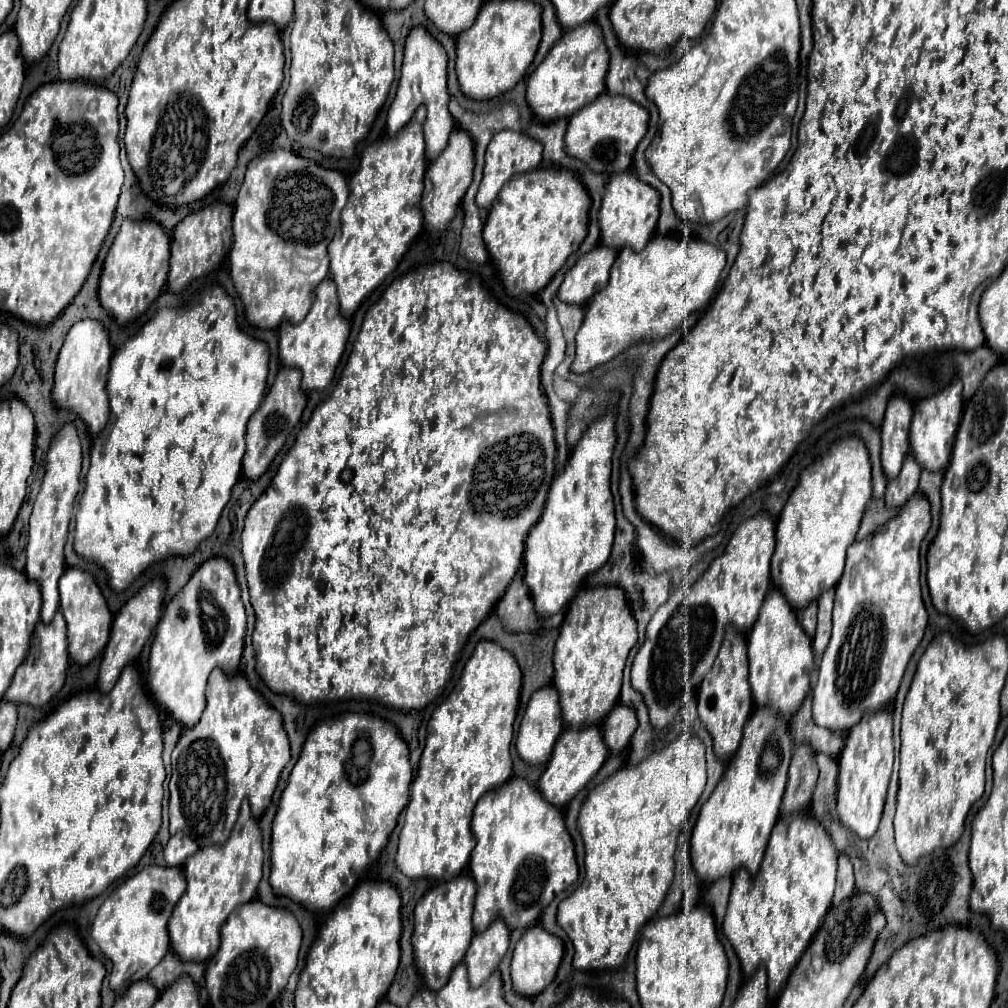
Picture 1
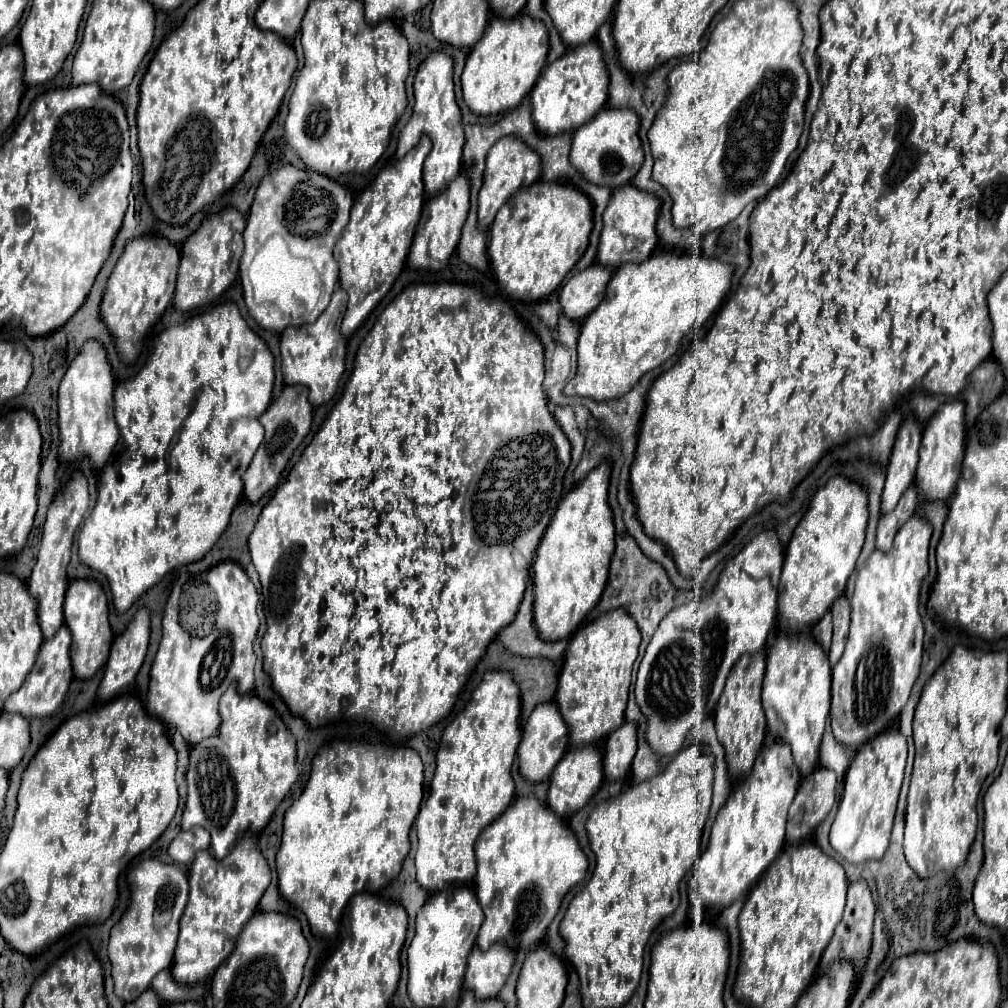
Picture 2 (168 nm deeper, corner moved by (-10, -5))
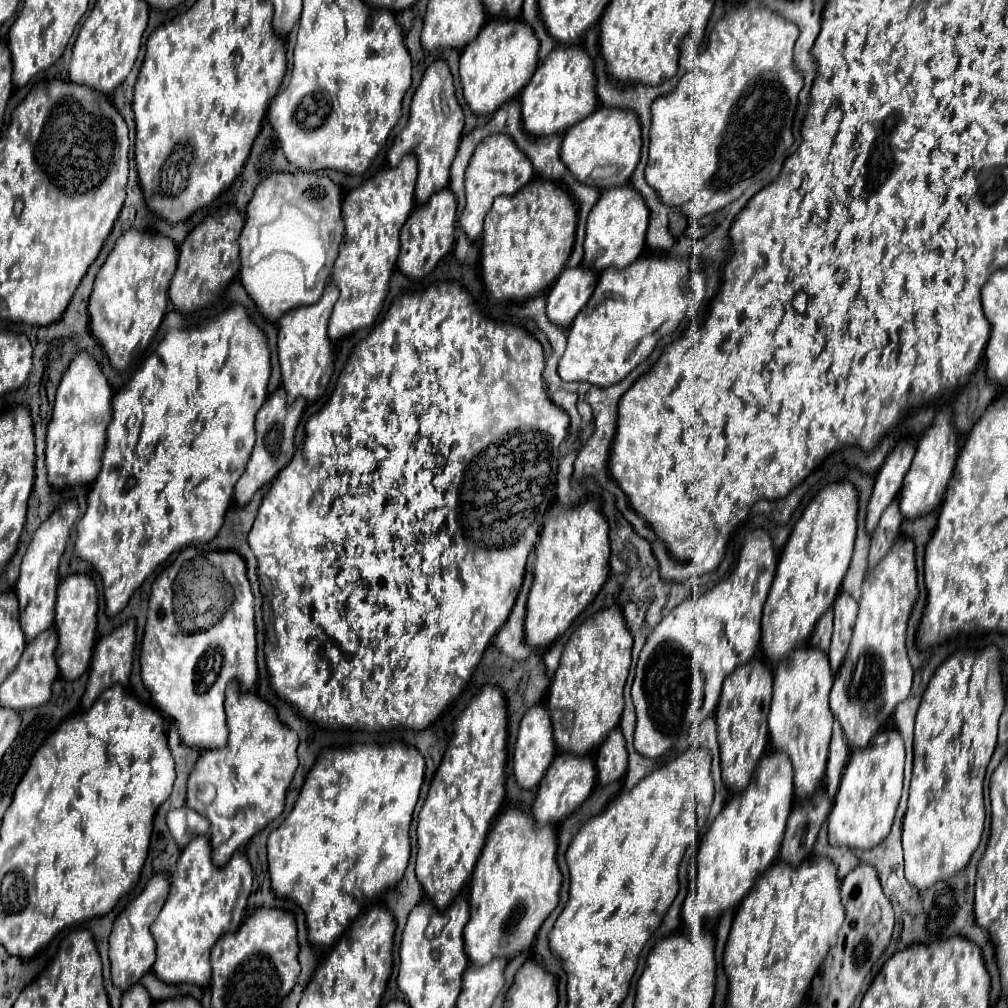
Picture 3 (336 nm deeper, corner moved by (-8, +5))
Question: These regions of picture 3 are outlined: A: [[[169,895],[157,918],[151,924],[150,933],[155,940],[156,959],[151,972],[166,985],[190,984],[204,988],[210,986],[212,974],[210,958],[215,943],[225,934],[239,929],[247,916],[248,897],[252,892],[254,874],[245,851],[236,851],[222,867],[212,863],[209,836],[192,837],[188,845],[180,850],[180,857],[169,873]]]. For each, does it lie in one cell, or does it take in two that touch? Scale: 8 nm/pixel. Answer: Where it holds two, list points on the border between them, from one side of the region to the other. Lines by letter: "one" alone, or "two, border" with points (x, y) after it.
A: one

